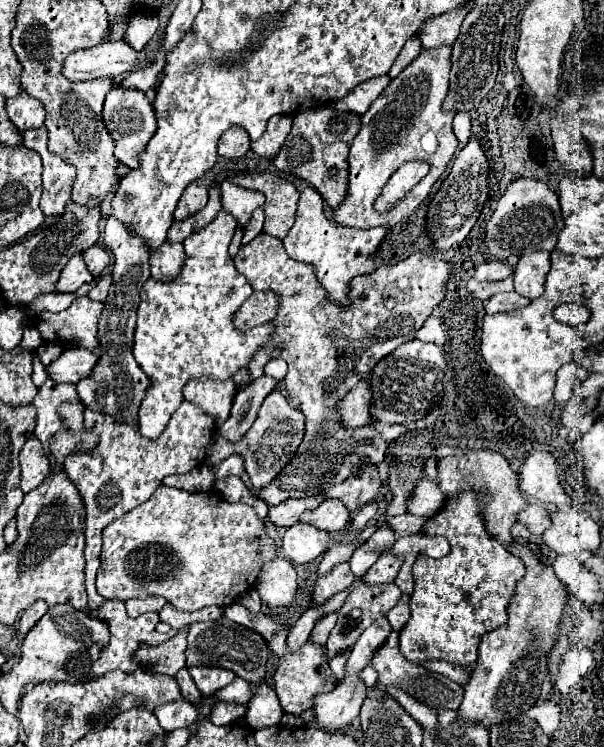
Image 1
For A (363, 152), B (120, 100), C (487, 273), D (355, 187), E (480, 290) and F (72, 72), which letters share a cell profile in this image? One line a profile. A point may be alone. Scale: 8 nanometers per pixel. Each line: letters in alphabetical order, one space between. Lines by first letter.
A D
B
C
E
F

